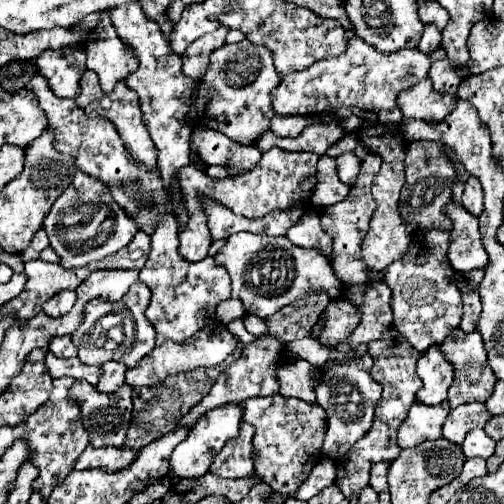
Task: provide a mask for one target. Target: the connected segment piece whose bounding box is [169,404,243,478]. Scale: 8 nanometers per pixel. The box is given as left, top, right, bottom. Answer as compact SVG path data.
M229 404L229 406L217 408L213 412L207 412L189 430L189 436L173 450L173 456L169 458L169 474L177 476L177 478L199 478L199 476L207 474L211 462L221 452L221 448L237 436L239 424L241 424L241 412L243 412L243 408L239 404Z

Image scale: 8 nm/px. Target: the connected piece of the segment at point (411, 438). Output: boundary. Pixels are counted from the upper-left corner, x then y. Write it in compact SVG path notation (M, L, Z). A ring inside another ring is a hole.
M441 402L437 406L413 404L409 416L397 432L397 444L401 448L415 448L425 440L441 438L441 426L449 414L449 404Z

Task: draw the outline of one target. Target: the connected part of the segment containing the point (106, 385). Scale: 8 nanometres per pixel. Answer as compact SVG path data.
M107 362L103 366L103 374L101 374L101 380L97 382L97 390L99 392L105 392L105 394L111 394L115 392L119 386L123 386L125 382L125 366L123 364L117 364L117 362Z

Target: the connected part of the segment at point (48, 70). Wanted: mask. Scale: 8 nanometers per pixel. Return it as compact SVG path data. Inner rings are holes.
M75 46L65 50L45 50L35 64L59 98L77 98L81 72L87 70L85 58L85 50Z

